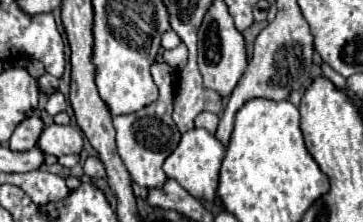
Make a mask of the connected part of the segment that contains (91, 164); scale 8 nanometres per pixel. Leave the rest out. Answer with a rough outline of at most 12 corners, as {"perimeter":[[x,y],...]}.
{"perimeter":[[88,157],[84,173],[92,179],[106,177],[98,157]]}

